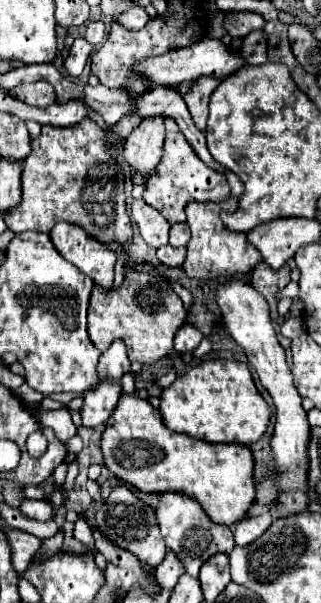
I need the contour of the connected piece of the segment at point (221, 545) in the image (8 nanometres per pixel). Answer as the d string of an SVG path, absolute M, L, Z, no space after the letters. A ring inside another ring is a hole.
M179 492L159 494L159 502L155 506L155 518L159 522L159 530L167 548L181 560L181 564L185 566L185 572L191 576L199 574L199 568L207 558L211 558L217 552L229 554L235 546L233 532L223 524L211 522L203 512L203 508L199 506L199 502L195 502L185 494L179 494Z

